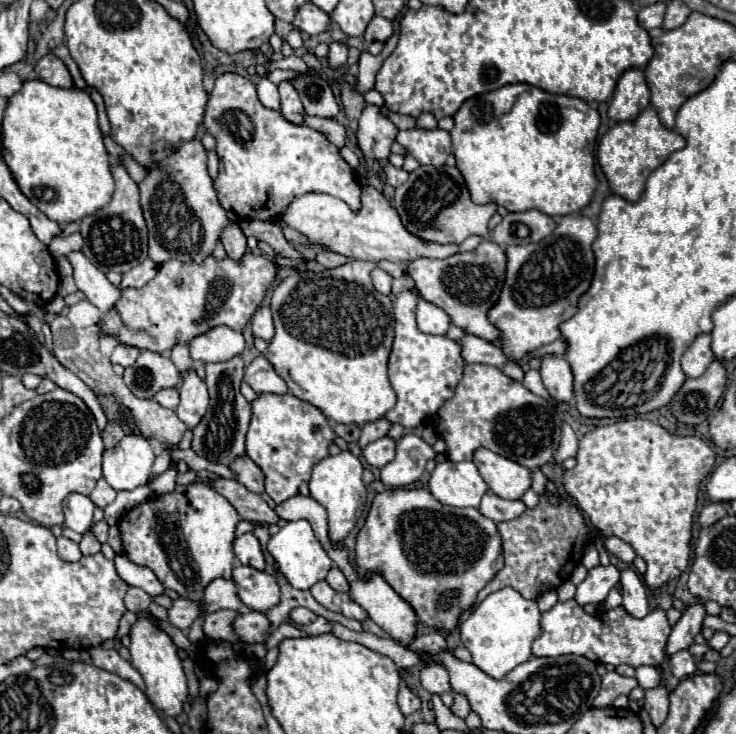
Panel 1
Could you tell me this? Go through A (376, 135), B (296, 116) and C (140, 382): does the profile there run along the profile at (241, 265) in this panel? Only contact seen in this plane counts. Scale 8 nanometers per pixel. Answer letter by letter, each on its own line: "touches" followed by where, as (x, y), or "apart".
A: apart
B: apart
C: touches (154, 351)

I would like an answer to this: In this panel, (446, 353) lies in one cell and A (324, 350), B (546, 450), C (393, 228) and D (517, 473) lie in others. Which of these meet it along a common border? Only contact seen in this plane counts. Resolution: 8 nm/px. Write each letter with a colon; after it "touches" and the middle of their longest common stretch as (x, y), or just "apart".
A: touches (388, 358)
B: touches (454, 392)
C: apart
D: apart

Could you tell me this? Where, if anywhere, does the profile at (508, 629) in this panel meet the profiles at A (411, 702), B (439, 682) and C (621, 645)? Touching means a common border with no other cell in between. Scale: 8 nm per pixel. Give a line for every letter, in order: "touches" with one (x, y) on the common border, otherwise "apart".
A: apart
B: apart
C: touches (537, 635)

